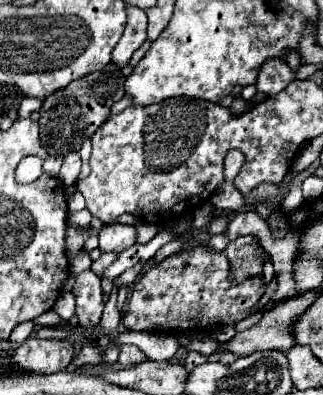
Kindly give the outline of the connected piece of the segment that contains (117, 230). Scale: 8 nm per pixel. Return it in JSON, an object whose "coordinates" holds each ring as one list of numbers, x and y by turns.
{"coordinates":[[103,226,99,232,99,248,101,252,123,252,135,244,135,228,133,226]]}

